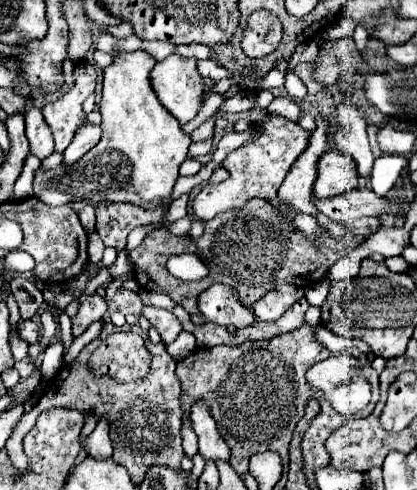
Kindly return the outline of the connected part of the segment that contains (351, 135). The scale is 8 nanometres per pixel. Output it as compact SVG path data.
M339 104L331 114L333 138L337 150L355 158L359 176L367 190L371 190L371 168L373 168L373 152L367 140L367 124L361 118L359 110L353 104Z

